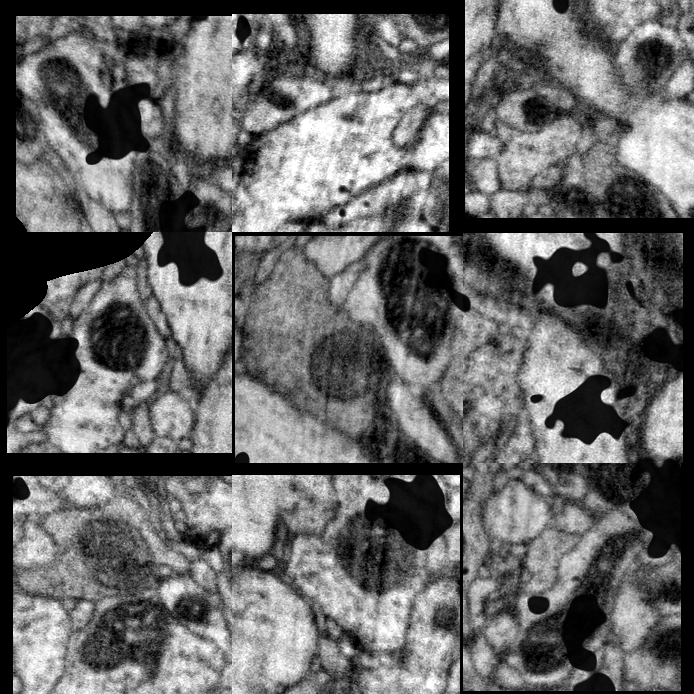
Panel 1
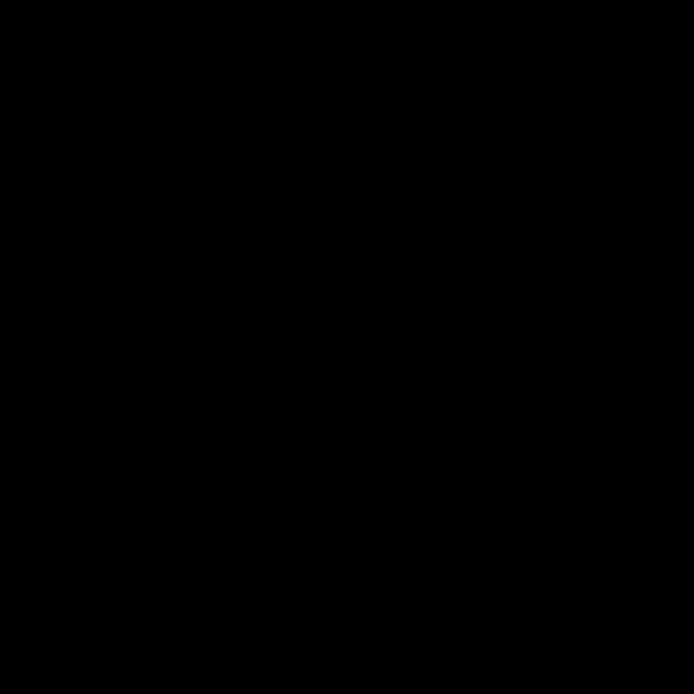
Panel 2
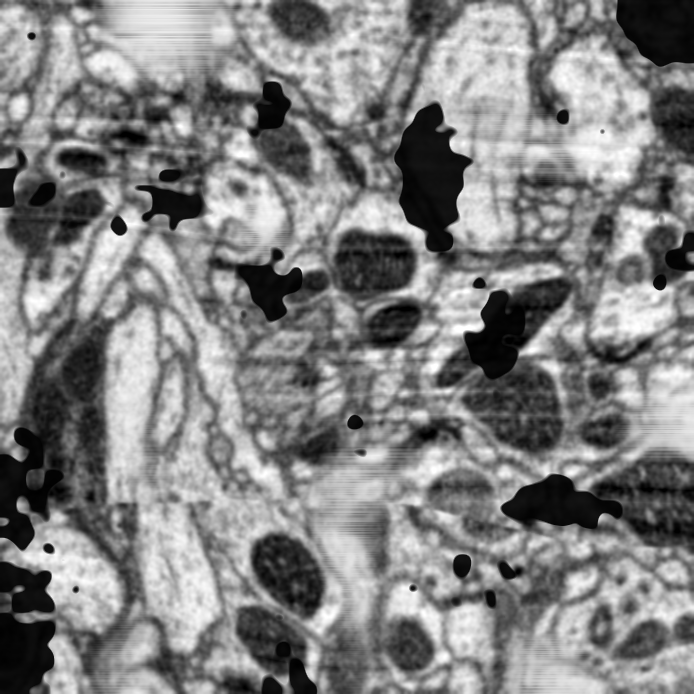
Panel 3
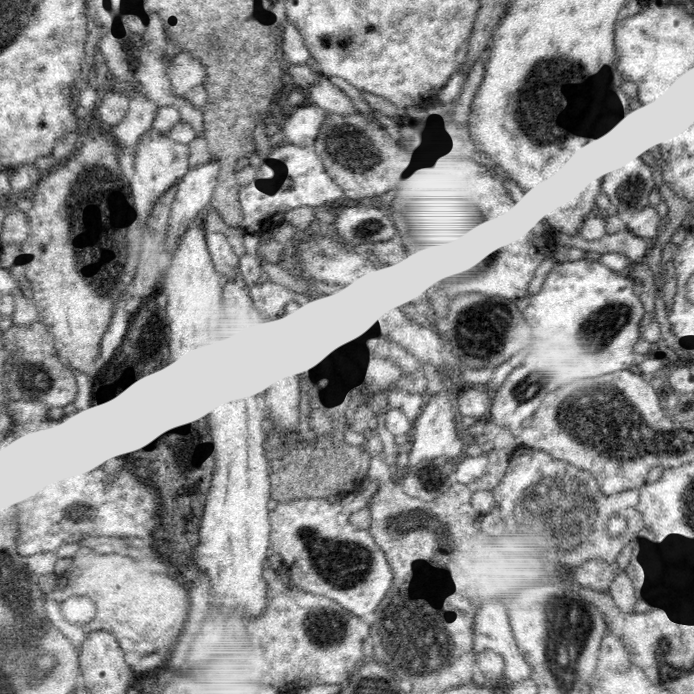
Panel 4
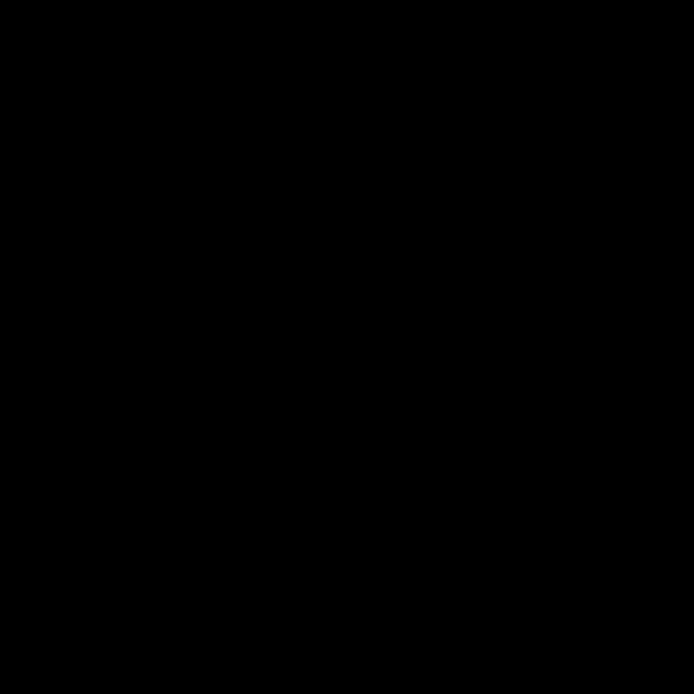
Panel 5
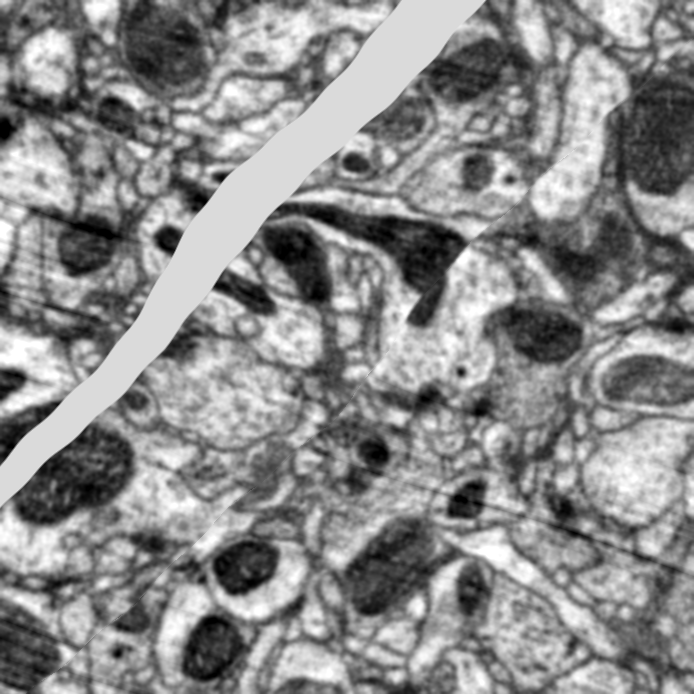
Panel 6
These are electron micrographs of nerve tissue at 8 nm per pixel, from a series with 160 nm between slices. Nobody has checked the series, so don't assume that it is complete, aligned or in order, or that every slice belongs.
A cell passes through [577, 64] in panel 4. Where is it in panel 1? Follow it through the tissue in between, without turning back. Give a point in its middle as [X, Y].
[259, 635]

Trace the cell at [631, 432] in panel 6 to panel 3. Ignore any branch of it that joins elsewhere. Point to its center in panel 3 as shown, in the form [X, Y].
[85, 584]

